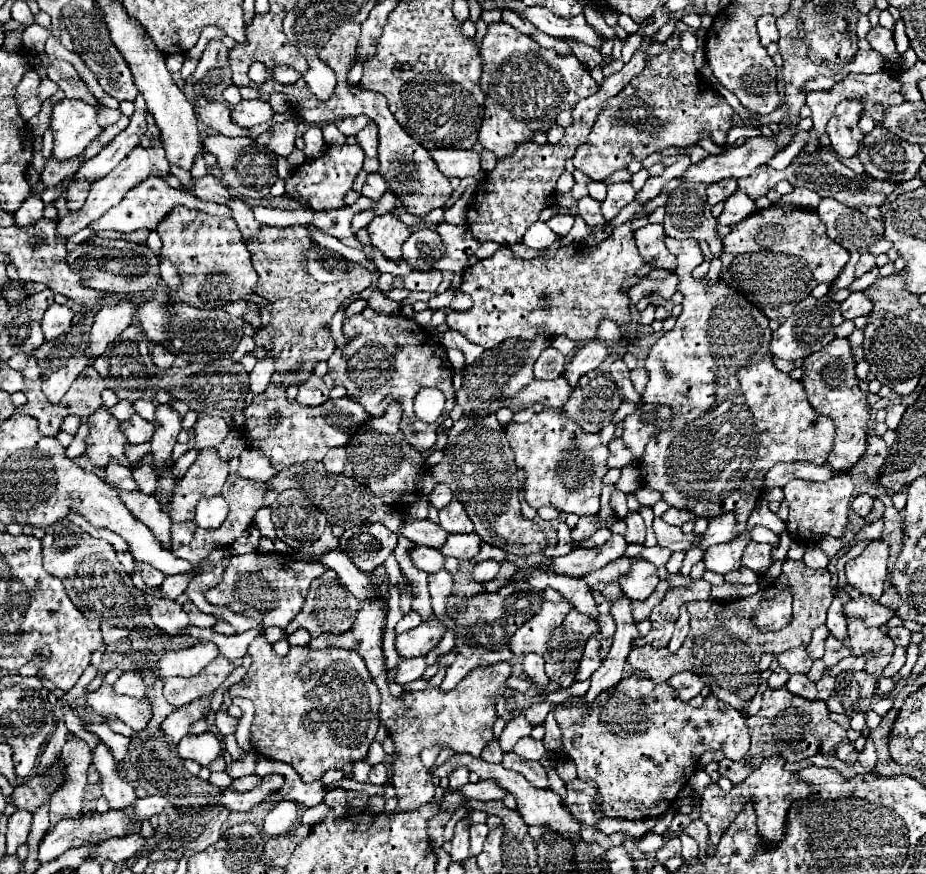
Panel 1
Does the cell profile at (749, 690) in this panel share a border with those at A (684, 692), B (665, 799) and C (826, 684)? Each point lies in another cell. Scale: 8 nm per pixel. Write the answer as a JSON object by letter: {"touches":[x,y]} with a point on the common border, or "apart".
{"A":{"touches":[692,672]},"B":{"touches":[726,702]},"C":"apart"}

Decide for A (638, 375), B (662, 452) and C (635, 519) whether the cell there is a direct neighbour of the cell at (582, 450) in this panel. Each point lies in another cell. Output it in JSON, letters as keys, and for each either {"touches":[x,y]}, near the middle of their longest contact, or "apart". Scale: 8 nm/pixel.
{"A":"apart","B":"apart","C":"apart"}

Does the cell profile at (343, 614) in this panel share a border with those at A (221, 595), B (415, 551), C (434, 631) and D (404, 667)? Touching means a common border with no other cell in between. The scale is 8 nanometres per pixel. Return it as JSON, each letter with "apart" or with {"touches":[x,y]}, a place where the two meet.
{"A":{"touches":[306,597]},"B":"apart","C":"apart","D":"apart"}

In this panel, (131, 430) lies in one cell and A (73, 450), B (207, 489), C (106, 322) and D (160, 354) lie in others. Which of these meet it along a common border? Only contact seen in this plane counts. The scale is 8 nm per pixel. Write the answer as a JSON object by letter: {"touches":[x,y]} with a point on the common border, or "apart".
{"A":"apart","B":"apart","C":"apart","D":"apart"}

